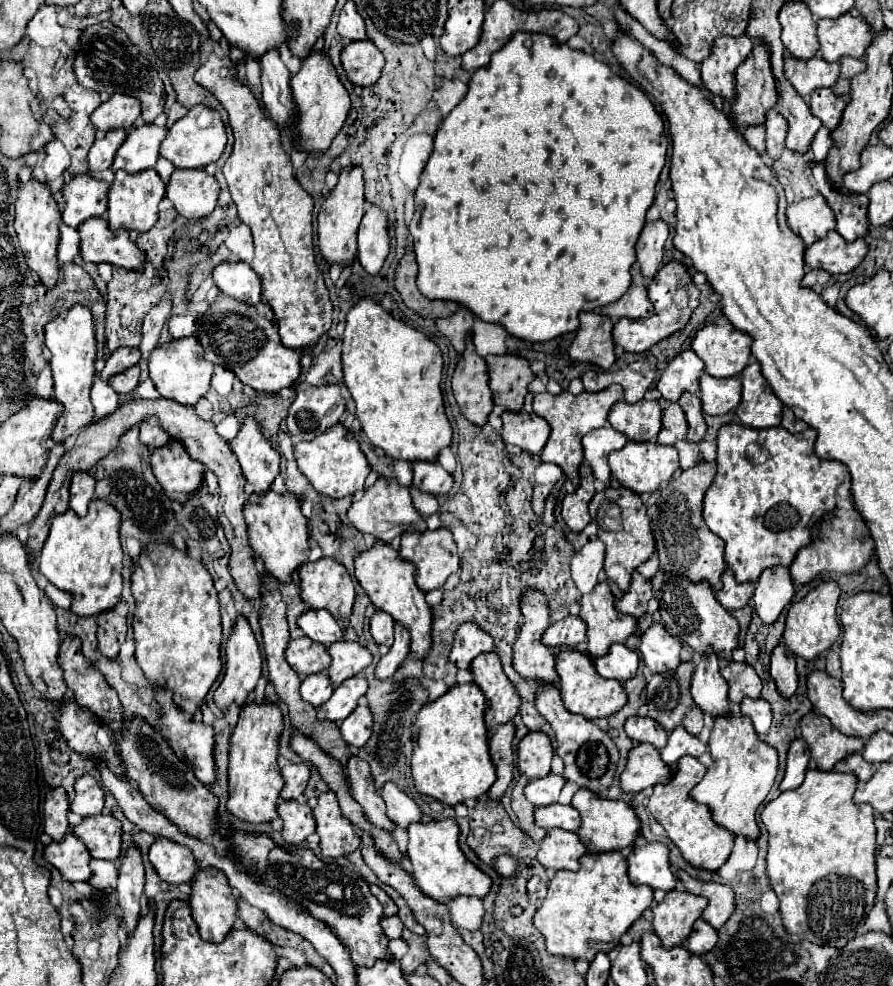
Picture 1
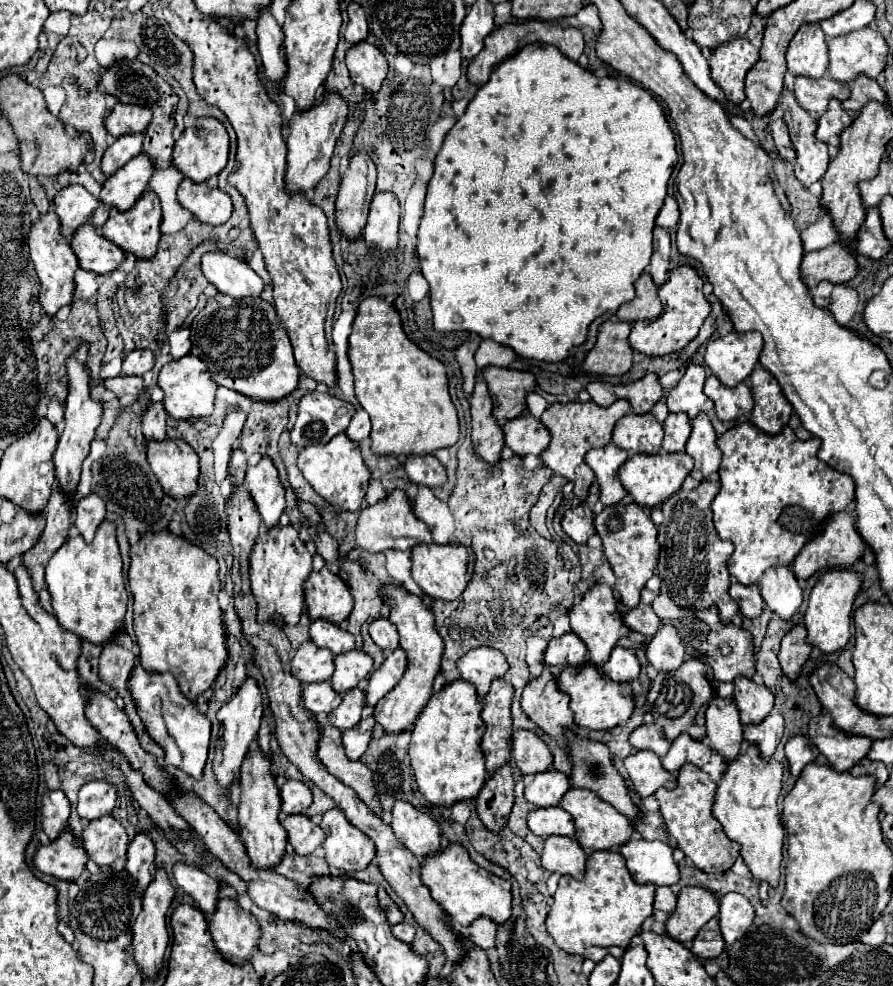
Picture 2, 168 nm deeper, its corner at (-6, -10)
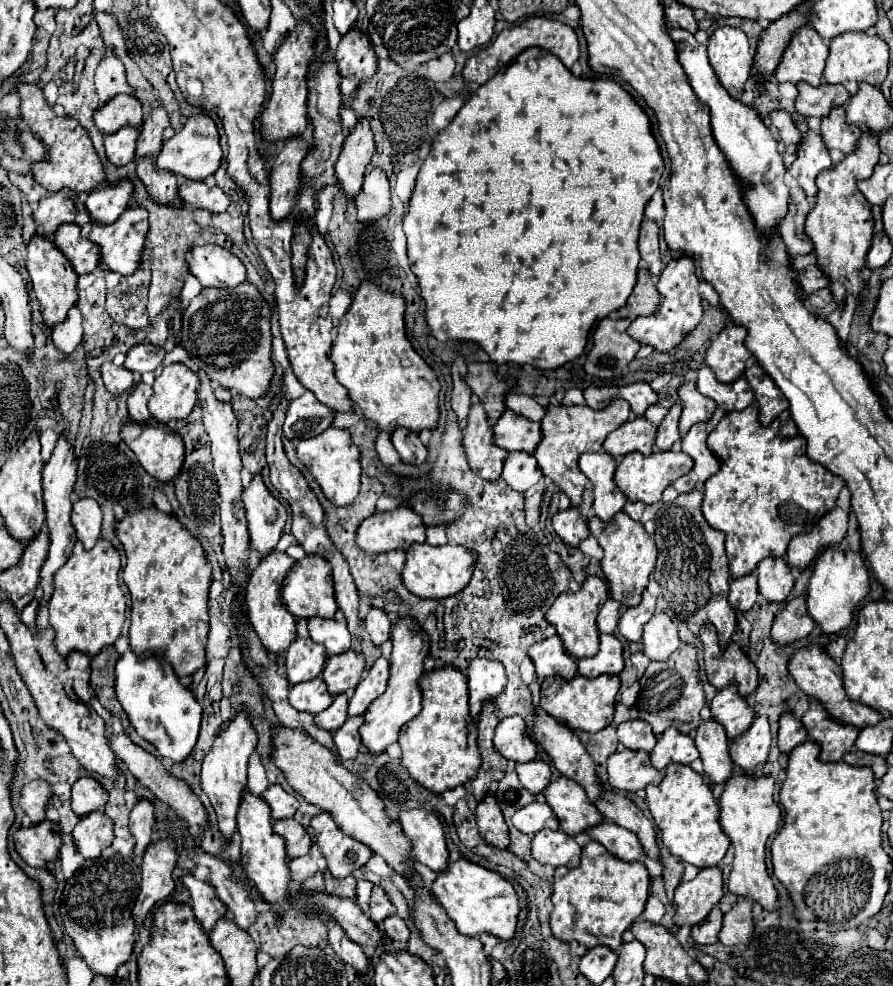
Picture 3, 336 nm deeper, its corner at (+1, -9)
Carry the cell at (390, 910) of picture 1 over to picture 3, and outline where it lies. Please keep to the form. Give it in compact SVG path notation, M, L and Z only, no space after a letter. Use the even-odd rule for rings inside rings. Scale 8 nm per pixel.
M375 885L373 891L371 891L371 903L369 903L369 917L375 921L375 923L381 923L385 921L389 915L395 913L395 907L393 903L389 901L387 893L383 891L383 887Z

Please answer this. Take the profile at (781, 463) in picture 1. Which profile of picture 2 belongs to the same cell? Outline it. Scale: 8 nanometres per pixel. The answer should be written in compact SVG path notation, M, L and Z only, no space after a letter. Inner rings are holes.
M756 368L750 374L750 386L754 396L752 422L732 426L716 440L718 448L722 450L722 466L720 466L720 492L712 502L714 526L720 538L730 540L734 544L734 554L728 560L728 568L730 576L734 576L740 584L758 584L764 570L770 568L772 564L790 566L792 560L796 558L796 552L812 536L818 534L820 524L828 516L842 512L854 500L854 480L848 474L836 472L834 468L818 460L816 452L820 448L820 440L818 438L798 440L792 428L786 426L792 414L792 406L782 394L782 388L776 382L776 378L766 368Z

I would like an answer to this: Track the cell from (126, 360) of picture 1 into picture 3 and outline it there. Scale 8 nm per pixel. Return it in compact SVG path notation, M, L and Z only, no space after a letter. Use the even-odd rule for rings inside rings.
M135 345L129 349L127 353L127 359L125 359L125 367L133 373L149 373L149 371L155 371L161 363L163 363L163 357L165 357L165 351L159 349L159 347L143 347L143 345Z

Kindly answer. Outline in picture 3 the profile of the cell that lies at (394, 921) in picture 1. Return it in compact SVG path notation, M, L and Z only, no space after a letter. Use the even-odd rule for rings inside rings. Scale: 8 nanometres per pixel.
M391 915L383 921L385 925L385 935L391 939L391 941L401 941L401 943L407 943L409 939L409 929L405 925L405 921L399 917L399 915Z

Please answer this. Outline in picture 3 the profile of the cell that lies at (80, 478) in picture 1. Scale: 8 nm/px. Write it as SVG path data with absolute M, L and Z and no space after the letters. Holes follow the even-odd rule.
M79 499L73 505L71 523L77 531L77 539L83 543L85 549L91 549L101 533L101 507L95 499Z

